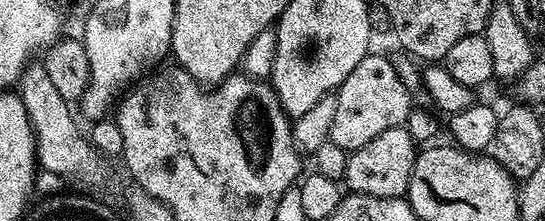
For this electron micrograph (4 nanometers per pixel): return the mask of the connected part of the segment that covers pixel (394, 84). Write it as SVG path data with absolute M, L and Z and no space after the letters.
M375 55L361 58L349 73L349 78L345 78L334 93L337 110L333 113L330 140L348 154L365 146L365 142L373 142L373 138L377 138L377 134L385 134L385 130L404 127L413 107L411 92L399 77L398 70L385 57Z

